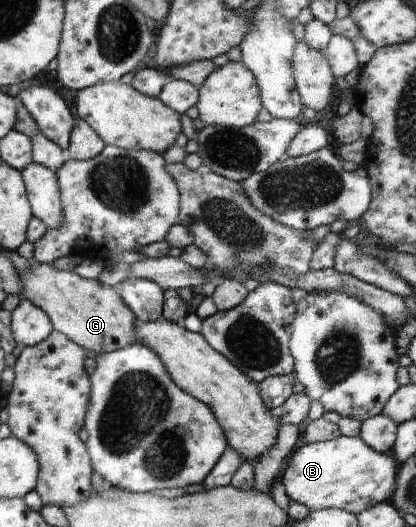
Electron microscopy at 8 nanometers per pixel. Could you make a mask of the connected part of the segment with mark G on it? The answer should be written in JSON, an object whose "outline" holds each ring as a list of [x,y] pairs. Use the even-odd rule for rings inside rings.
{"outline":[[[29,259],[30,269],[19,273],[21,299],[42,308],[53,322],[53,329],[69,336],[74,343],[92,353],[103,354],[122,349],[136,339],[136,316],[124,297],[112,286],[97,279],[79,276],[72,270],[60,270],[47,263]]]}

